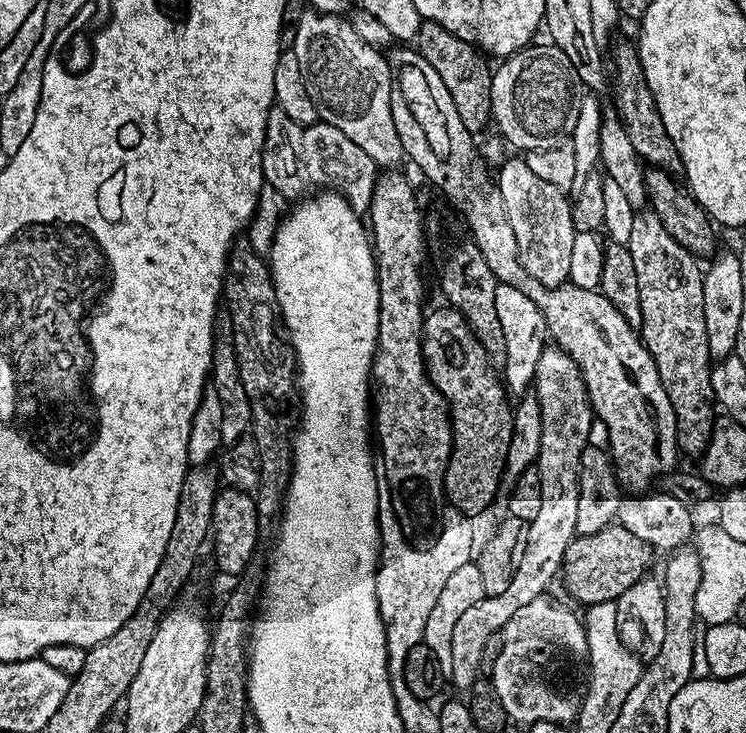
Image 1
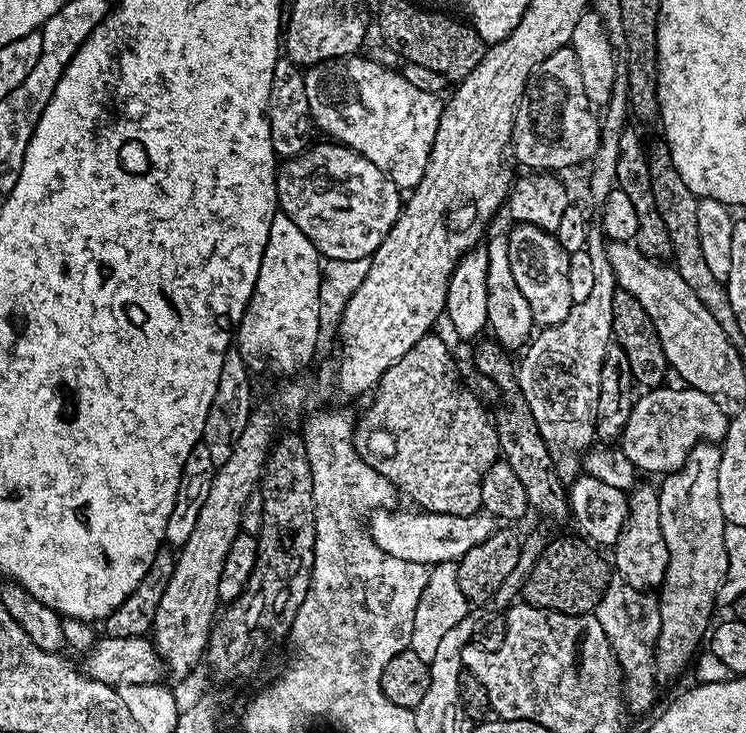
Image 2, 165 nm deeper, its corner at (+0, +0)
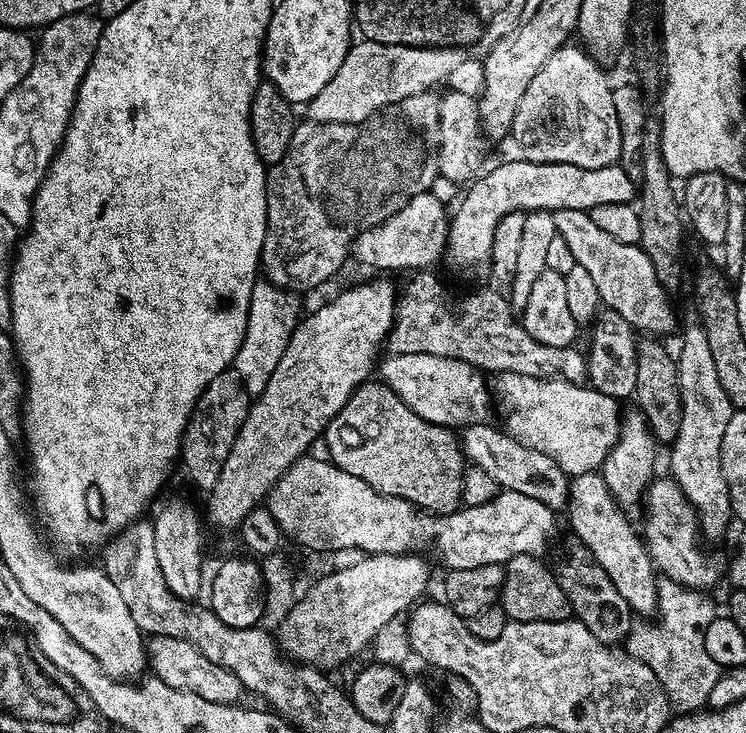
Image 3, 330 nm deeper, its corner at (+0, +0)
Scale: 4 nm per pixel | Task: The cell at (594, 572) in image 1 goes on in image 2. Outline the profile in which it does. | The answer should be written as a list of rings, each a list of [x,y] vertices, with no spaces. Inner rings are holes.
[[[560,538],[546,544],[540,551],[530,574],[521,588],[521,599],[535,608],[548,609],[551,612],[570,614],[571,616],[584,616],[593,613],[605,594],[607,584],[612,577],[612,566],[597,553],[599,552],[591,543],[583,539]]]

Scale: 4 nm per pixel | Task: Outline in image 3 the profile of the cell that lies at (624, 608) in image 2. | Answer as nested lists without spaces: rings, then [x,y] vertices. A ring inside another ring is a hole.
[[[667,578],[661,579],[657,586],[657,624],[654,622],[640,622],[628,633],[626,641],[626,650],[634,658],[646,662],[650,670],[658,678],[658,682],[663,686],[664,693],[668,695],[668,703],[677,713],[687,714],[689,712],[701,711],[707,705],[710,698],[710,690],[714,690],[714,682],[718,682],[721,674],[721,666],[706,654],[706,626],[714,622],[718,615],[716,604],[711,600],[709,593],[695,588],[683,588],[673,580]]]

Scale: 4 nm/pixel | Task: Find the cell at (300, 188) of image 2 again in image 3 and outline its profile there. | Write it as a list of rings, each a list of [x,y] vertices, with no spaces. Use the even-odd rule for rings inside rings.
[[[435,191],[423,192],[410,202],[402,206],[386,222],[375,224],[372,228],[367,228],[356,237],[356,243],[352,245],[350,252],[353,257],[357,256],[368,268],[385,268],[388,272],[400,272],[403,268],[412,268],[408,270],[428,270],[436,264],[445,255],[448,246],[448,225],[450,223],[449,213],[444,213],[444,204],[436,197]]]

